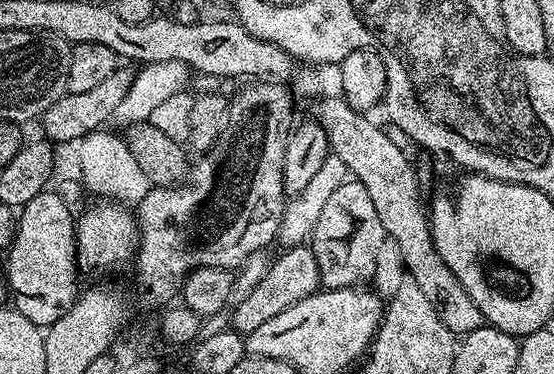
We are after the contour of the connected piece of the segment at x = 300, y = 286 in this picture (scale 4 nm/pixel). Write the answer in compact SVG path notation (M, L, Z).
M309 245L289 247L278 259L274 258L266 269L266 274L259 283L244 297L237 299L232 306L232 326L239 334L245 336L256 332L260 324L272 320L284 308L292 308L300 300L319 293L320 268L316 264L316 256Z

